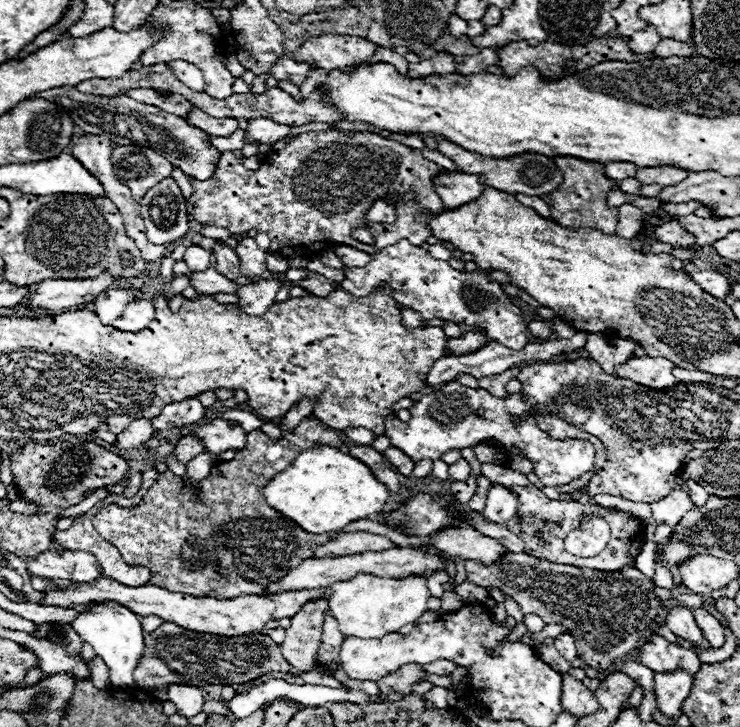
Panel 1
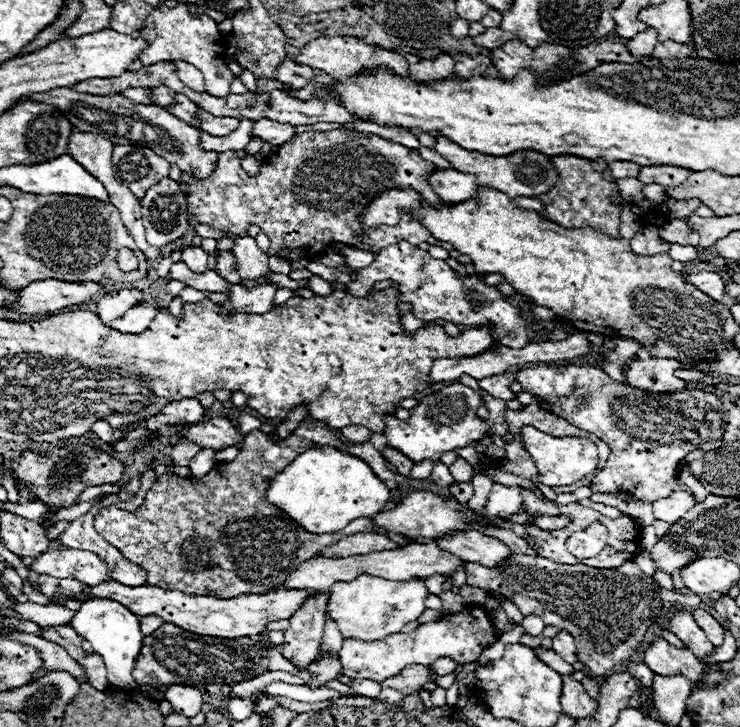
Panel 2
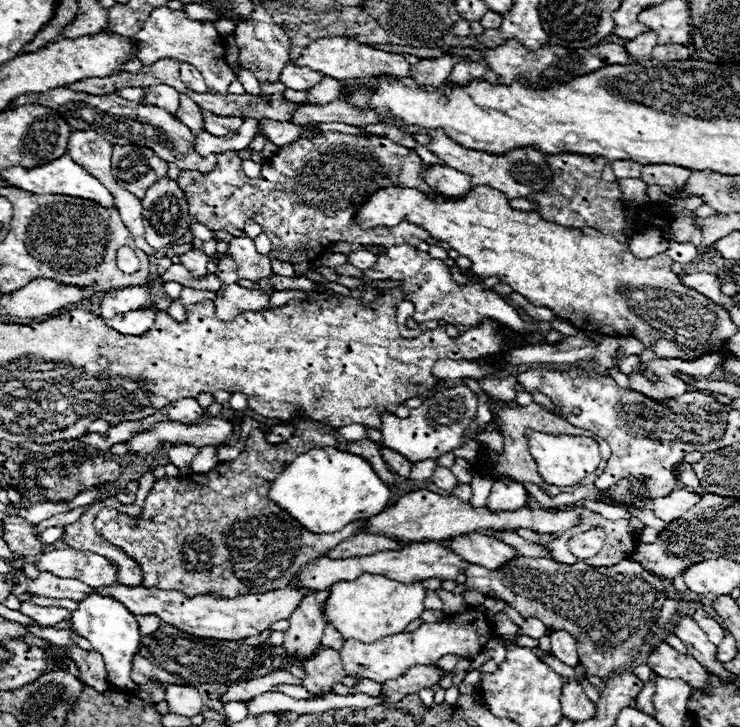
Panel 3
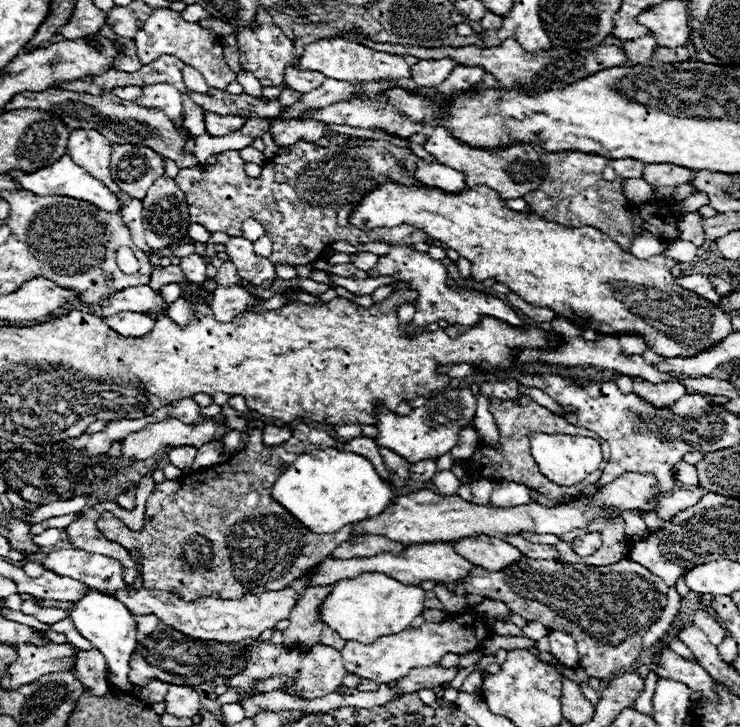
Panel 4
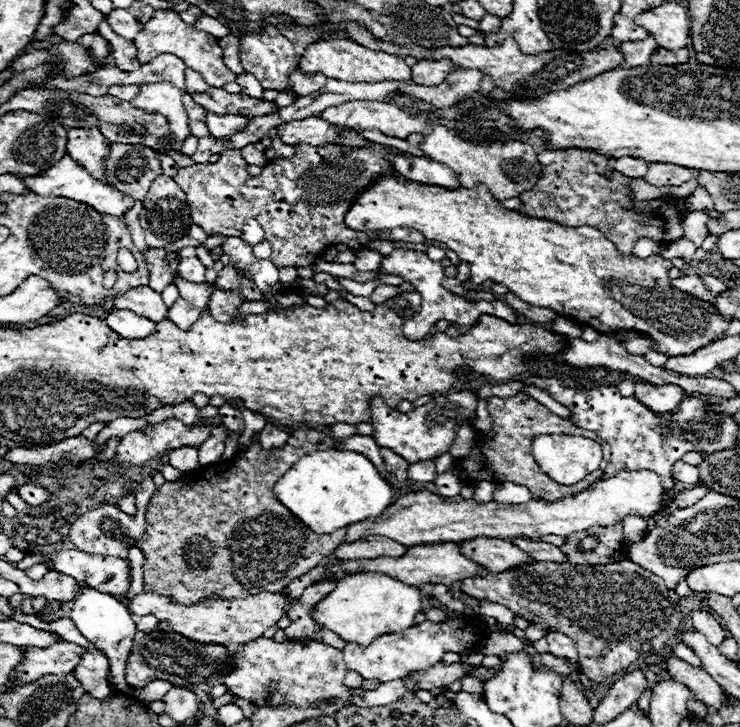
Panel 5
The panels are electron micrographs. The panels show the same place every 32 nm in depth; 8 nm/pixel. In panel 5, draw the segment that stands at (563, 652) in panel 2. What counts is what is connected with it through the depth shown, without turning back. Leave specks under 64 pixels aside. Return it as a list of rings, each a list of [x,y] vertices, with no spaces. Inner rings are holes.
[[[548,632],[546,640],[548,640],[550,654],[554,654],[556,658],[564,658],[568,662],[578,662],[578,654],[576,654],[576,646],[572,638],[568,638],[562,632]]]

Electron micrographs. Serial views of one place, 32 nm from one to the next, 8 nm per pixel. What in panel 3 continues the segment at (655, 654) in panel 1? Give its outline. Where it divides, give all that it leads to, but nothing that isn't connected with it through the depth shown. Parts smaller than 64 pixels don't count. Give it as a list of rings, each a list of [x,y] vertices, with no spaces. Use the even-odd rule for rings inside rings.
[[[658,642],[648,654],[648,666],[658,676],[674,676],[686,680],[694,690],[708,688],[708,672],[692,654],[680,654],[668,642]]]

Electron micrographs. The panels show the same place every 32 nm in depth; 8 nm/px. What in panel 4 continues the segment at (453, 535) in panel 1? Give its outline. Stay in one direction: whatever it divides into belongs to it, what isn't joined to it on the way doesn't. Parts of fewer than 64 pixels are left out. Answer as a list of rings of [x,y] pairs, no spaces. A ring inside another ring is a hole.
[[[470,536],[470,538],[462,538],[452,542],[456,552],[466,558],[468,562],[482,566],[486,570],[502,570],[508,564],[516,562],[518,558],[522,558],[522,554],[518,550],[514,550],[510,544],[506,544],[500,538],[490,538],[490,536]]]

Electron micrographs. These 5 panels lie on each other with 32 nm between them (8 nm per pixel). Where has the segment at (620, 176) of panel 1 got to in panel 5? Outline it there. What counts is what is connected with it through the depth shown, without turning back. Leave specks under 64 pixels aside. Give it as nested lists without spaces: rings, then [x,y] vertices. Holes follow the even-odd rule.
[[[624,156],[622,160],[610,160],[610,164],[616,172],[630,176],[630,178],[642,178],[646,174],[646,168],[648,168],[648,162],[634,160],[632,156]]]

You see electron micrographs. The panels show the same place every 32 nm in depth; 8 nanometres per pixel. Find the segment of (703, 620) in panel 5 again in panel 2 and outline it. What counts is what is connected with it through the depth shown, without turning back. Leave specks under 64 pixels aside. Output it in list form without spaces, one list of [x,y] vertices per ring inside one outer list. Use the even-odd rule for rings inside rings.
[[[698,608],[698,610],[694,610],[694,620],[704,630],[706,638],[712,642],[714,648],[722,646],[722,642],[724,642],[724,628],[720,626],[720,622],[716,618],[712,618],[706,610]]]

